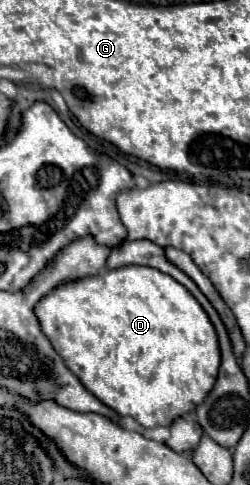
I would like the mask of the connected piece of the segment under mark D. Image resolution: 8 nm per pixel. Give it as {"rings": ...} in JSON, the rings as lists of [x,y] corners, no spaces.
{"rings":[[[125,266],[125,268],[117,268],[117,270],[105,270],[103,274],[91,276],[91,278],[61,284],[35,306],[35,314],[41,322],[41,330],[49,336],[51,344],[57,348],[57,352],[61,352],[69,370],[85,384],[85,388],[93,396],[97,396],[103,404],[107,404],[111,410],[115,410],[119,416],[131,416],[145,428],[169,426],[177,416],[181,416],[181,414],[193,410],[197,404],[201,404],[205,400],[205,396],[213,390],[213,384],[217,382],[217,374],[219,374],[219,366],[221,366],[221,350],[219,350],[219,344],[217,344],[217,332],[215,332],[207,312],[201,308],[201,304],[181,284],[177,284],[171,276],[157,272],[155,268]]]}

